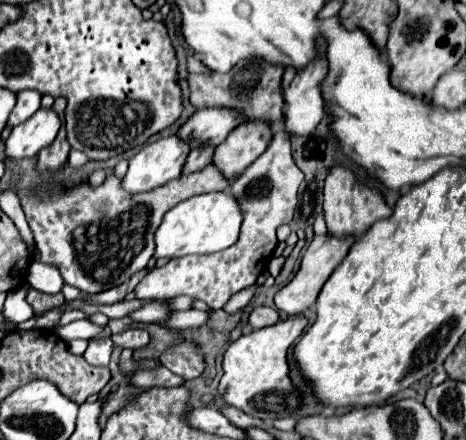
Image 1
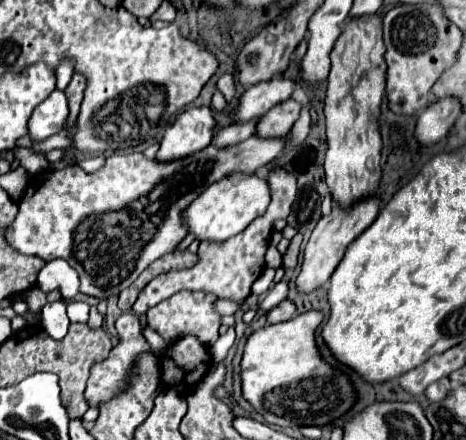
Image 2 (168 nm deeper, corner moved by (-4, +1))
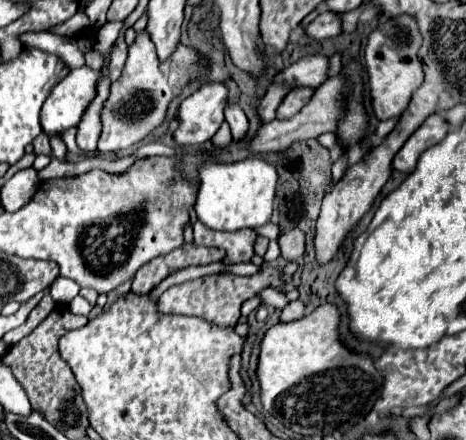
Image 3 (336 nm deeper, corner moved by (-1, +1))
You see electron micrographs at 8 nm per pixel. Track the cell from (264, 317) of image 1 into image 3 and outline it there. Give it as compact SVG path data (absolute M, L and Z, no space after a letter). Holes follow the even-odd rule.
M291 301L283 307L281 311L281 321L295 321L295 319L301 319L305 315L305 305L301 301Z

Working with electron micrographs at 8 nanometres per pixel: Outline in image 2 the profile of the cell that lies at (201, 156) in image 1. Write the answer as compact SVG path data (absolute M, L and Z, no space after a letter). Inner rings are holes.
M252 119L252 121L242 121L242 123L234 123L230 127L224 127L214 135L212 143L218 147L228 147L228 145L236 145L240 141L246 141L256 131L258 121L260 119Z

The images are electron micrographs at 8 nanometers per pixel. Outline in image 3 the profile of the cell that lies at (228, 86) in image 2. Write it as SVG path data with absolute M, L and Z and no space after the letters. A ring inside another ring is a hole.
M227 103L225 105L225 119L231 125L231 135L235 141L243 141L247 137L247 117L243 113L243 109L237 103Z

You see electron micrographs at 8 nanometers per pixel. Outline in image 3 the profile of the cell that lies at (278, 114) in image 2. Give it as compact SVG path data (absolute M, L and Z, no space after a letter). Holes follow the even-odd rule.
M309 87L291 89L277 109L277 119L291 119L309 103L311 97L313 97L313 89L309 89Z

